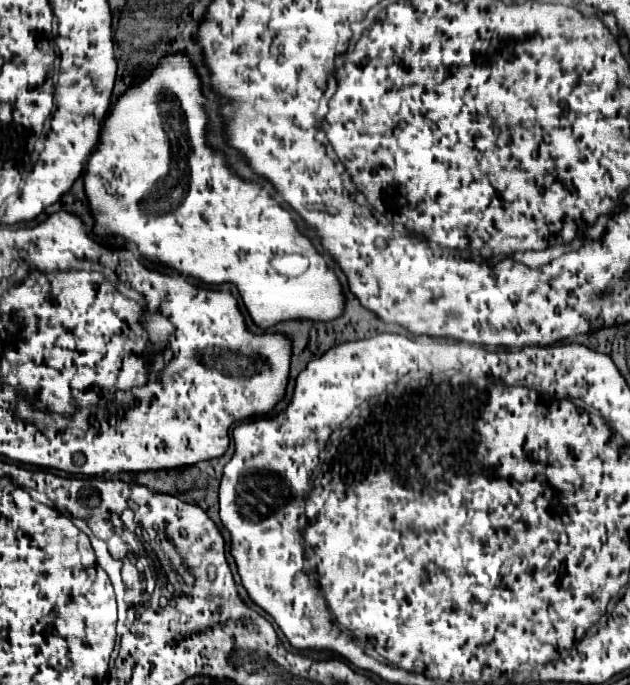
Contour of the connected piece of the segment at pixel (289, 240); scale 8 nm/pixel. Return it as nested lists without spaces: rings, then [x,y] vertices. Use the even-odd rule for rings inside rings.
[[[186,52],[162,56],[148,78],[118,96],[102,121],[100,140],[86,160],[82,178],[88,208],[94,218],[92,232],[100,238],[114,236],[112,232],[116,232],[114,238],[136,244],[144,258],[150,256],[146,260],[172,268],[178,274],[184,272],[182,276],[192,276],[204,284],[236,284],[252,322],[262,330],[290,320],[288,316],[292,316],[292,320],[312,322],[340,318],[346,298],[336,272],[328,266],[326,258],[316,252],[312,240],[300,232],[292,212],[280,206],[264,186],[238,176],[228,160],[208,144],[205,138],[208,126],[210,116],[202,80],[192,66],[192,58]],[[296,256],[304,258],[306,264],[294,264]]]

